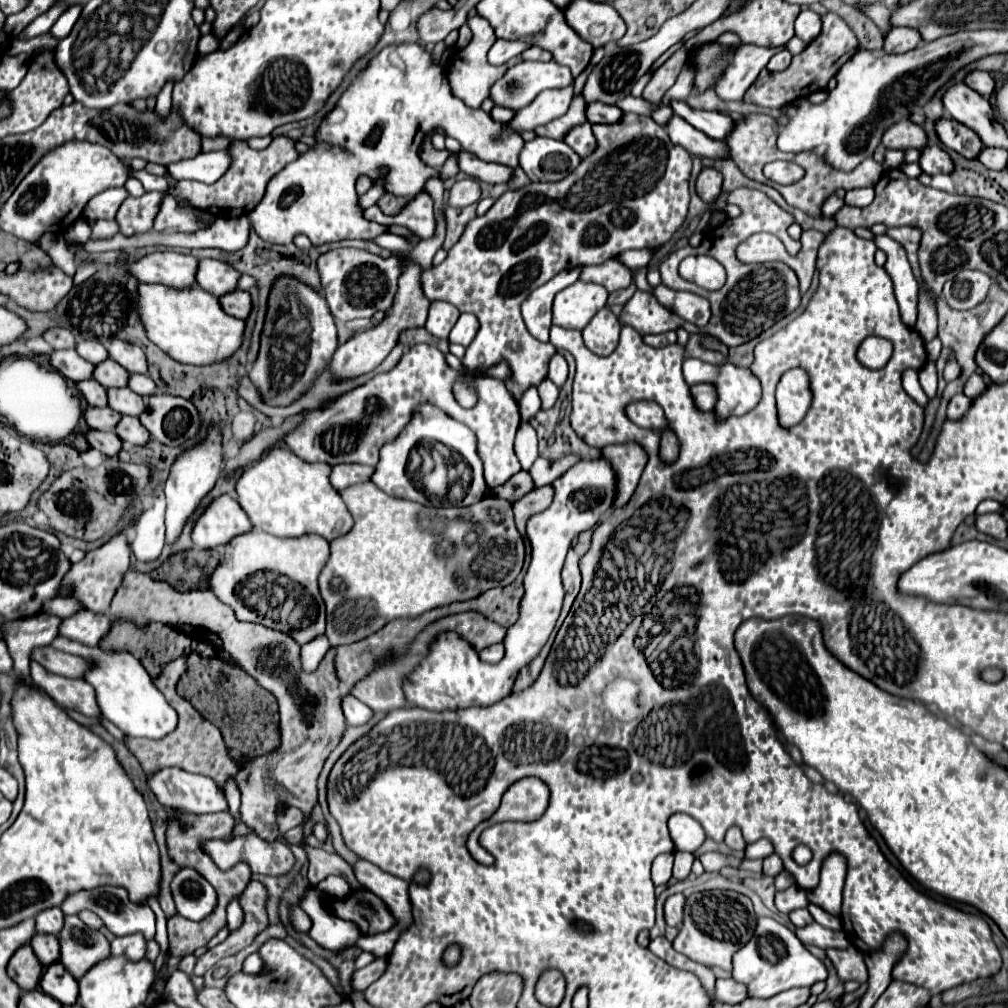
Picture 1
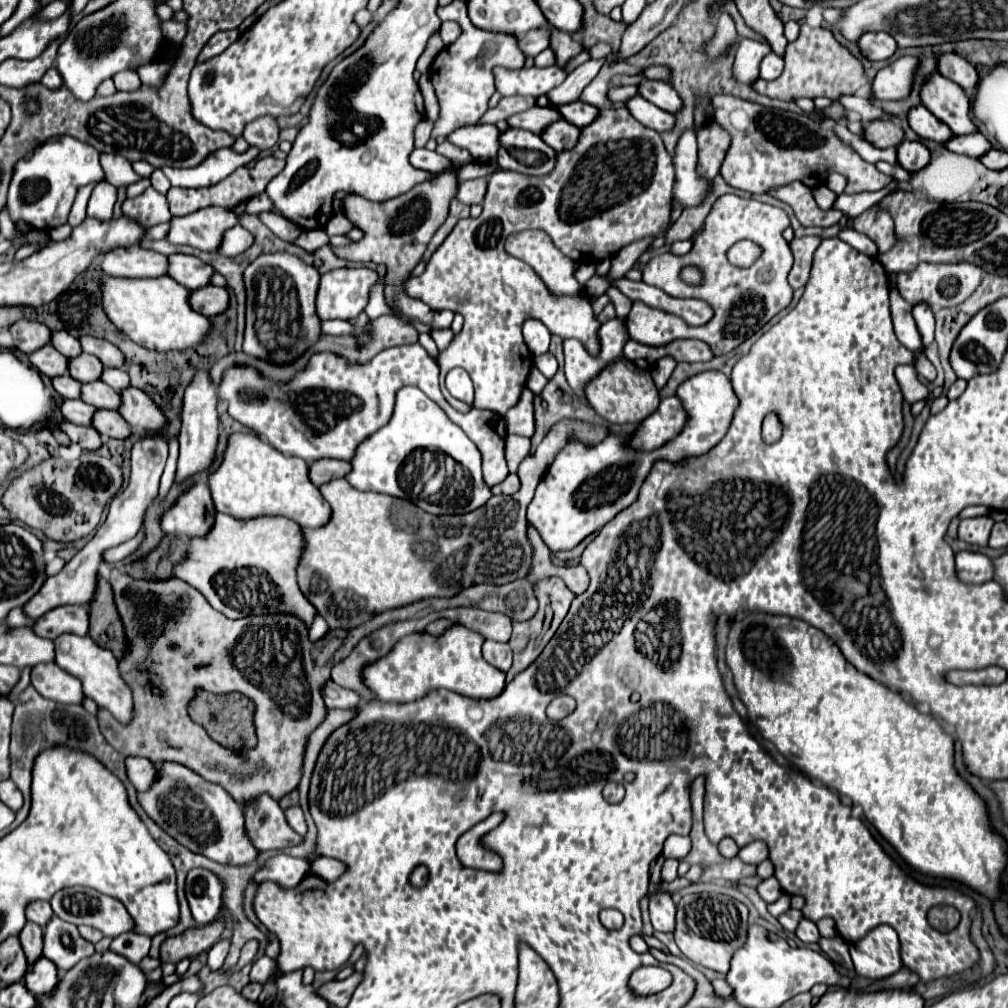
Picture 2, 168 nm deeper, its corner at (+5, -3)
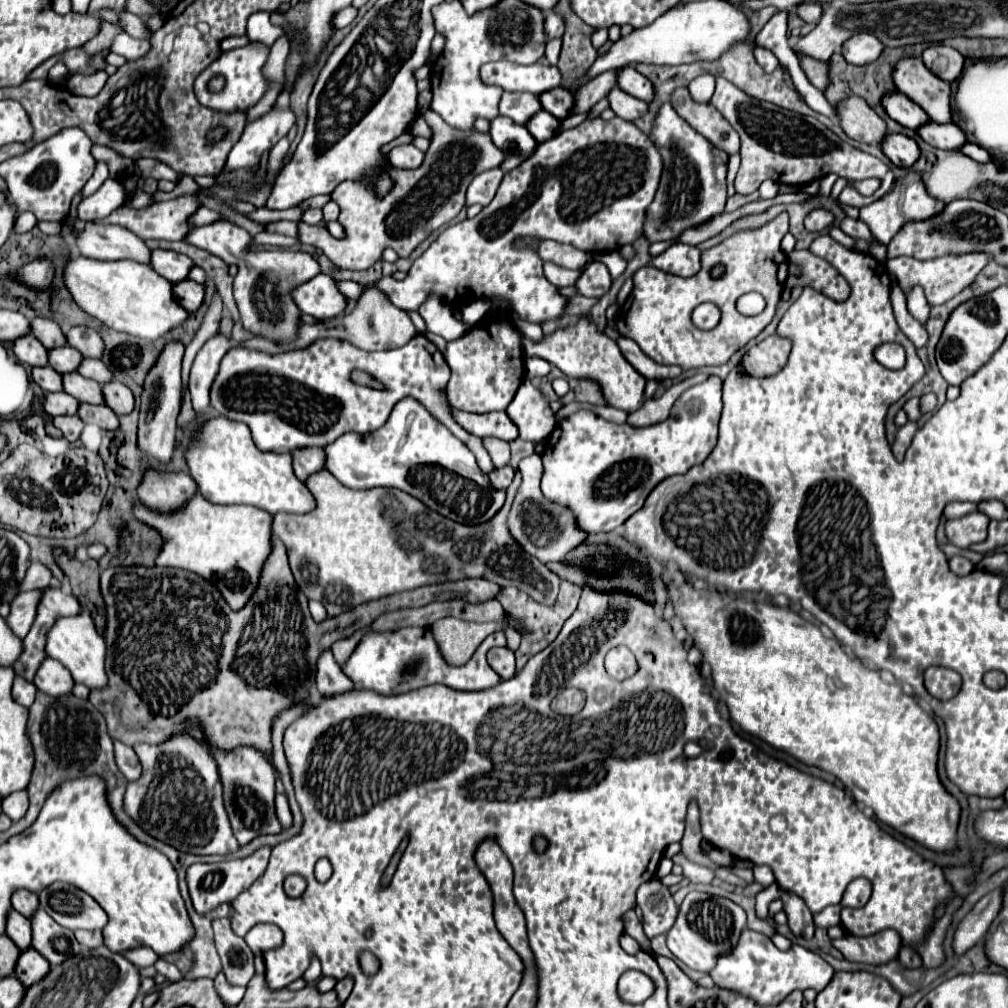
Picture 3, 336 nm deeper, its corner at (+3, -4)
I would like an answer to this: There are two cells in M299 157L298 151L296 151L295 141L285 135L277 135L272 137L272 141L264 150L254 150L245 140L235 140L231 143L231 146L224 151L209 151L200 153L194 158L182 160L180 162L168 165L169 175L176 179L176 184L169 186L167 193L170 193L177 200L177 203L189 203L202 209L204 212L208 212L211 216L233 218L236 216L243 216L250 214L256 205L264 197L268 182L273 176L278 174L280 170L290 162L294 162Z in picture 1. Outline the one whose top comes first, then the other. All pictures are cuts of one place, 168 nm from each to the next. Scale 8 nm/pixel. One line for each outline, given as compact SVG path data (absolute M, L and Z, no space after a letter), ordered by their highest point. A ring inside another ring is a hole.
M285 135L272 137L272 141L264 150L254 150L245 140L235 140L227 149L232 156L232 162L227 172L213 184L206 184L194 180L179 180L176 184L169 186L167 193L170 193L177 200L177 203L189 203L208 212L211 216L233 218L250 214L256 205L264 197L268 182L273 176L290 162L299 157L296 151L295 141Z
M229 150L200 153L194 158L168 165L169 175L179 180L194 180L213 184L222 178L230 168L232 156Z

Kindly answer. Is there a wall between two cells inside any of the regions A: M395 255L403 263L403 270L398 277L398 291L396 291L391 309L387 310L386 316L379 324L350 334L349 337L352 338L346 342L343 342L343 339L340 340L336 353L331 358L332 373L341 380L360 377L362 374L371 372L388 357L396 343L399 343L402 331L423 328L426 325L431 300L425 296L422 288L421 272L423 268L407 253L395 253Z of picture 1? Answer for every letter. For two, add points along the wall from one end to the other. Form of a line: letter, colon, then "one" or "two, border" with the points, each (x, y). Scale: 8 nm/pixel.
A: one

